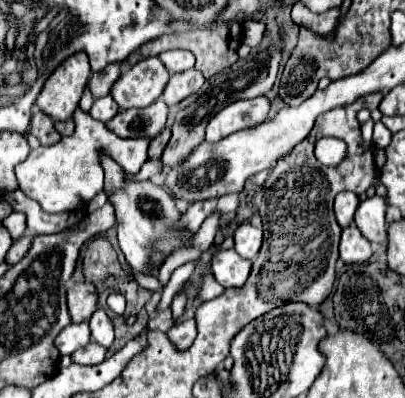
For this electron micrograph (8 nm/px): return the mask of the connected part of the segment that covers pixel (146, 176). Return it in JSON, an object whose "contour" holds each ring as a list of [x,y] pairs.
{"contour":[[[157,158],[157,160],[147,160],[145,164],[143,164],[143,168],[141,168],[141,172],[139,172],[139,180],[151,180],[153,176],[157,176],[159,172],[161,172],[161,168],[163,168],[163,162]]]}

